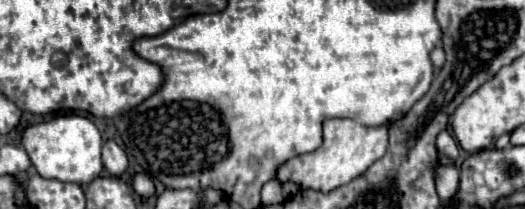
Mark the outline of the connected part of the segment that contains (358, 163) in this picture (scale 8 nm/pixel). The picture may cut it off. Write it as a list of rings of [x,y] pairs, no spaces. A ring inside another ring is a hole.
[[[334,118],[324,122],[324,144],[310,152],[300,154],[278,166],[276,180],[282,182],[294,182],[300,188],[312,188],[318,192],[330,192],[332,188],[338,188],[342,184],[348,184],[356,176],[364,174],[368,166],[372,166],[380,156],[384,156],[388,146],[388,128],[366,128],[350,118]]]

